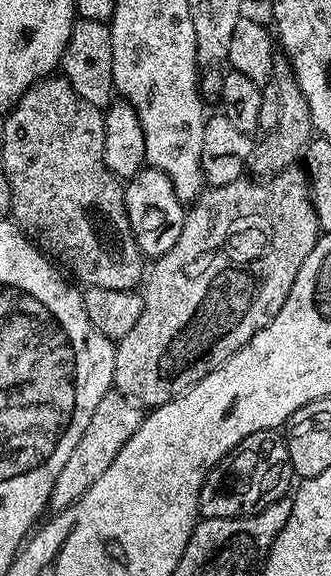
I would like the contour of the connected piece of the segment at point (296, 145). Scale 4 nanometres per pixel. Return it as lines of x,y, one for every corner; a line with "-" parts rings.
276,58
273,65
273,86
277,89
277,101
281,101
281,113
277,116
275,128
266,132
260,143
258,140
252,146
247,165
250,174
255,177
279,175
288,167
298,164
315,131
313,121
309,117
309,101
305,101
305,93
301,93
295,80
295,74
291,71
291,65
286,58

